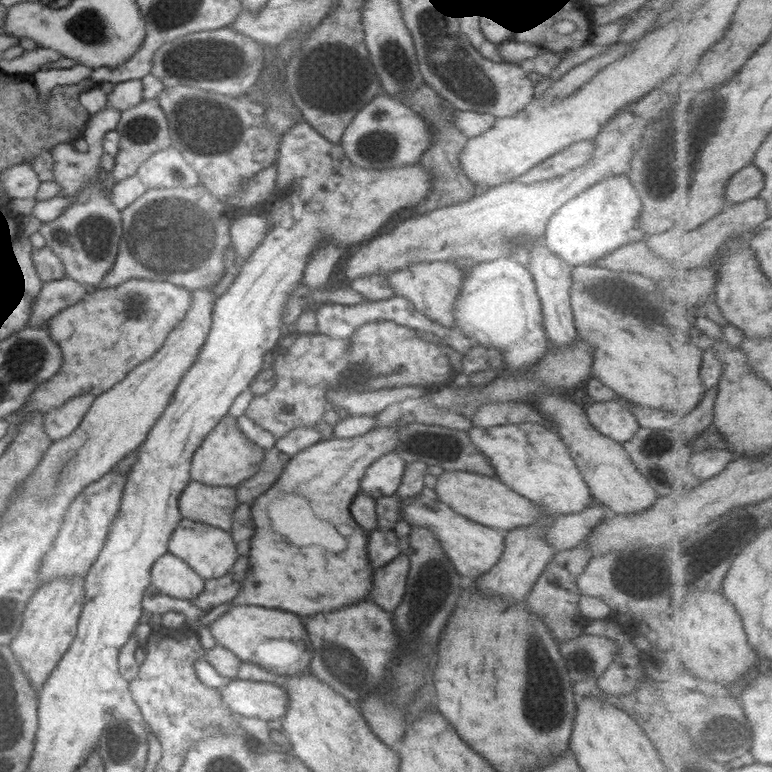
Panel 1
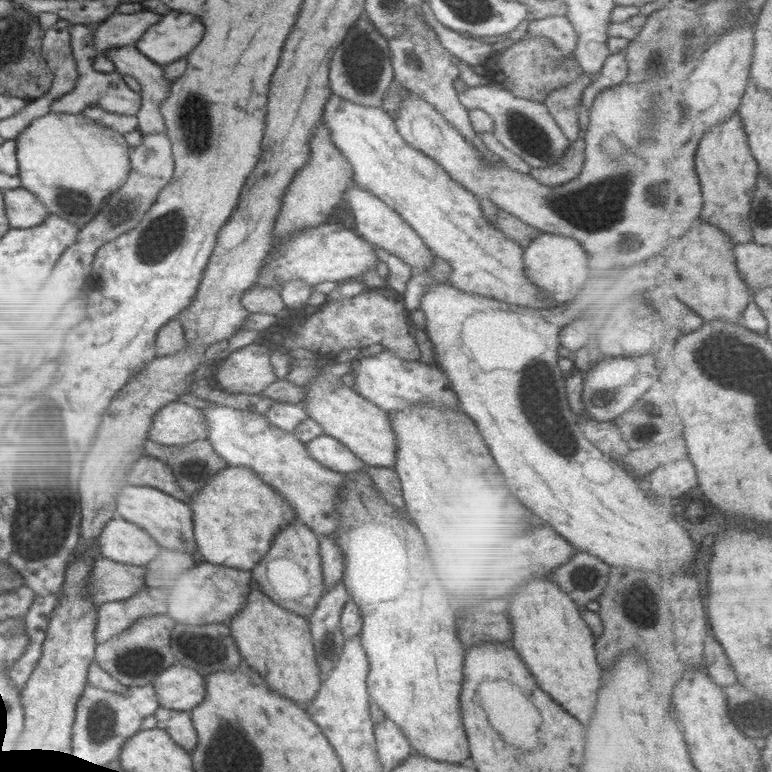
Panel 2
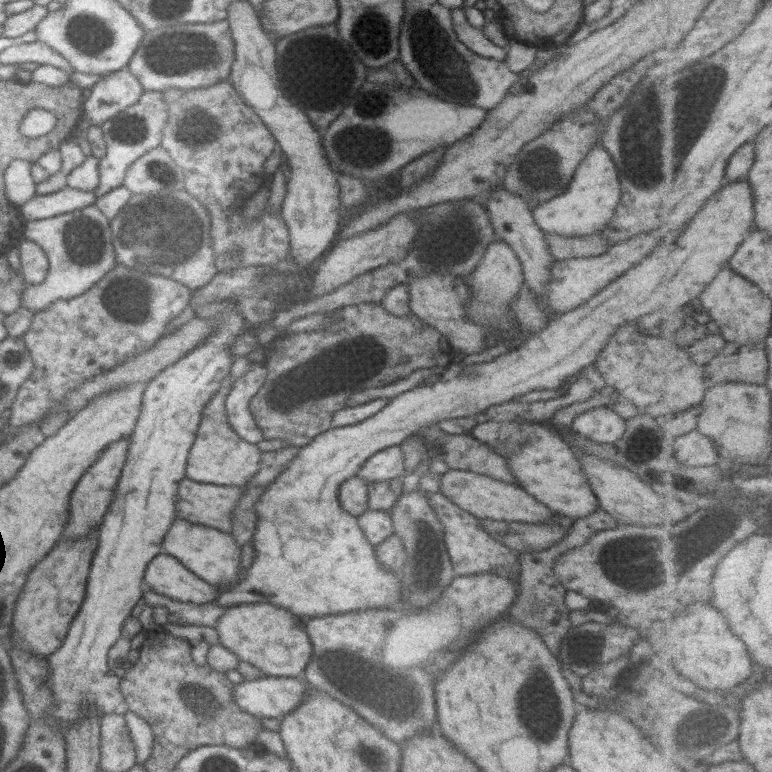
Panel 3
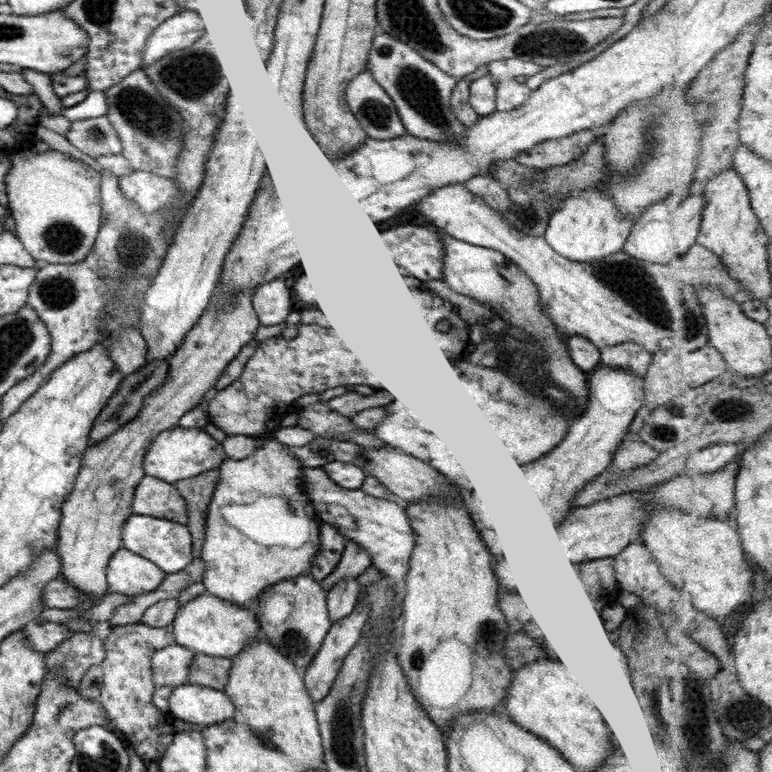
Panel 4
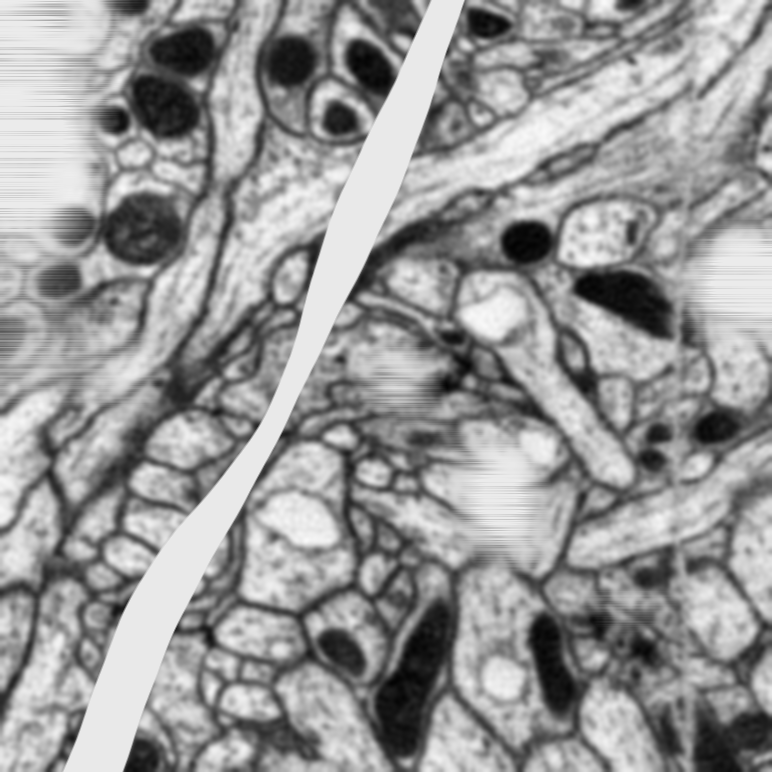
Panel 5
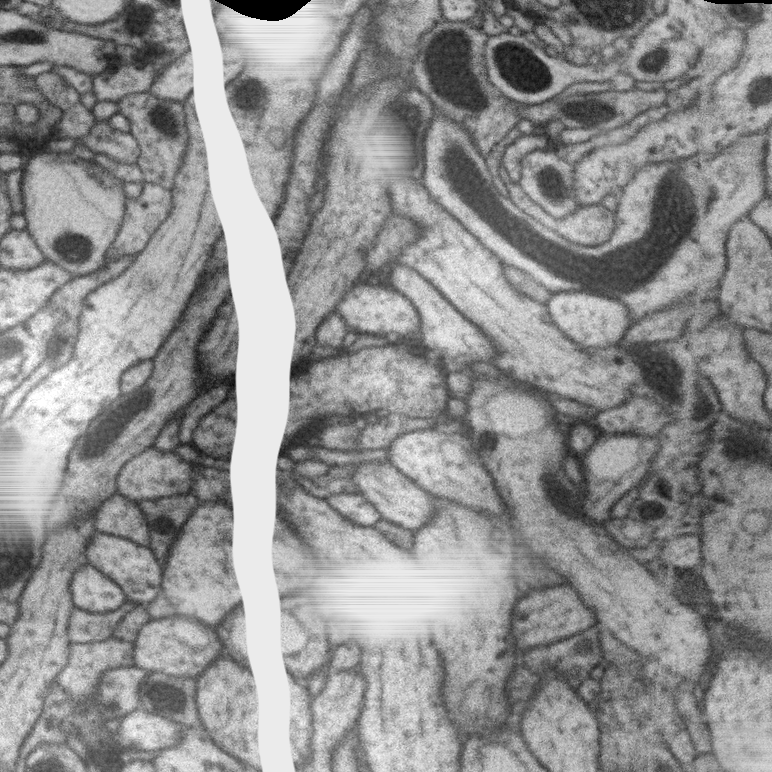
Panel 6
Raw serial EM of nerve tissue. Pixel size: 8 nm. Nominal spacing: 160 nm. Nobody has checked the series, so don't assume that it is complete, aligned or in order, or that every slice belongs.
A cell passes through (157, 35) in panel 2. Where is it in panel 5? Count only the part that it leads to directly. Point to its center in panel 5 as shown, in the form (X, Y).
(216, 1)

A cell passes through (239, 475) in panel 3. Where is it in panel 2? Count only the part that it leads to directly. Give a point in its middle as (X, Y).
(175, 425)

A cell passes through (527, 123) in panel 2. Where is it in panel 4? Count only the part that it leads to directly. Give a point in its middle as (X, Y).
(509, 94)

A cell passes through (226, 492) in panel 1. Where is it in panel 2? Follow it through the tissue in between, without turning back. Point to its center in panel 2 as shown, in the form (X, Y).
(147, 472)

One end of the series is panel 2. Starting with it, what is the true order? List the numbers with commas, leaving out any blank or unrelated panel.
2, 6, 4, 5, 1, 3

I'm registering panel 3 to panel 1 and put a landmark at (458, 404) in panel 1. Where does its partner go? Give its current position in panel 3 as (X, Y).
(447, 397)

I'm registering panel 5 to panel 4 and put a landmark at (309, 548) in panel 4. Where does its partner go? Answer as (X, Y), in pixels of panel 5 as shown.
(333, 545)

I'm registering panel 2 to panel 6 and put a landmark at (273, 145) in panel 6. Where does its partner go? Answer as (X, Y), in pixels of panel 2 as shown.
(242, 99)

